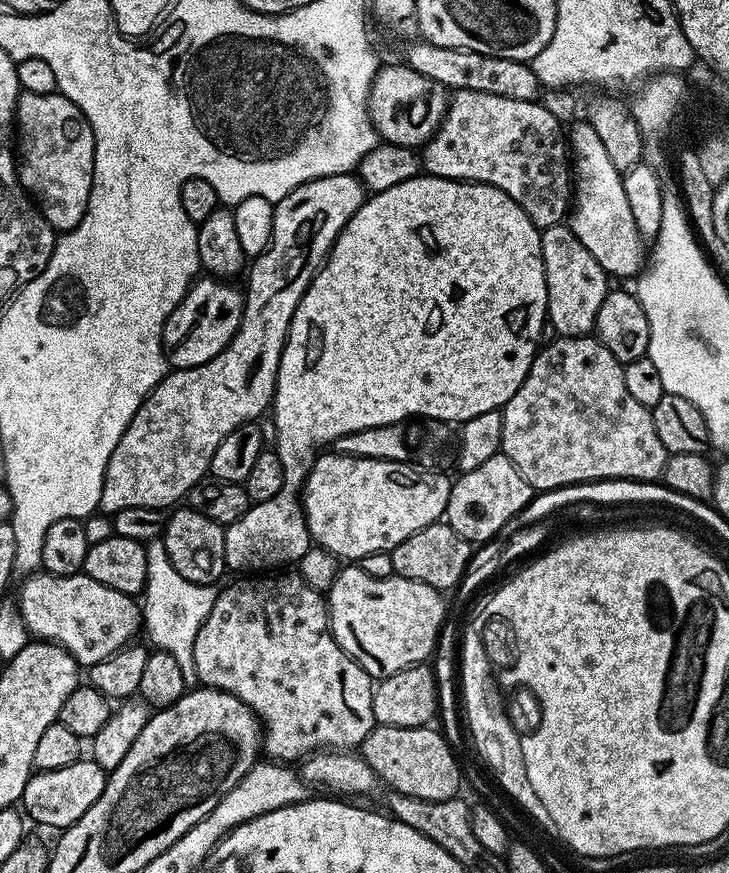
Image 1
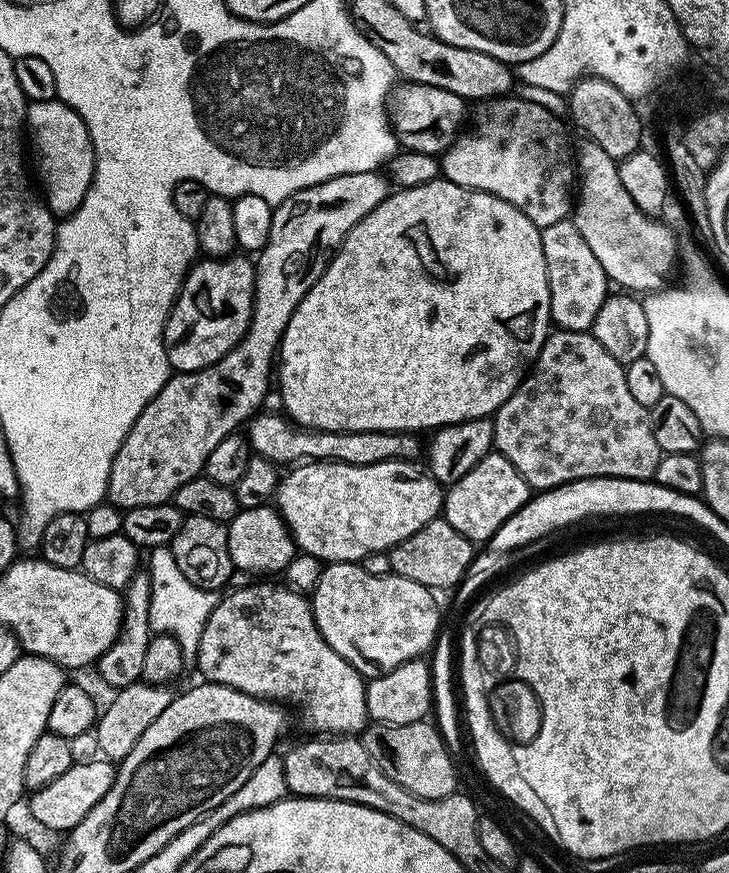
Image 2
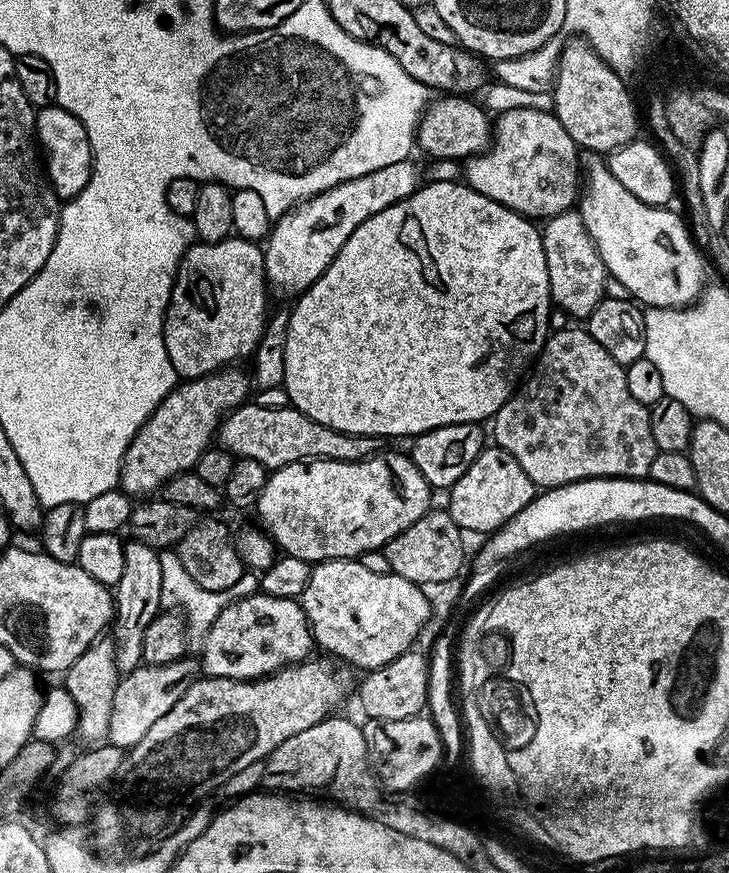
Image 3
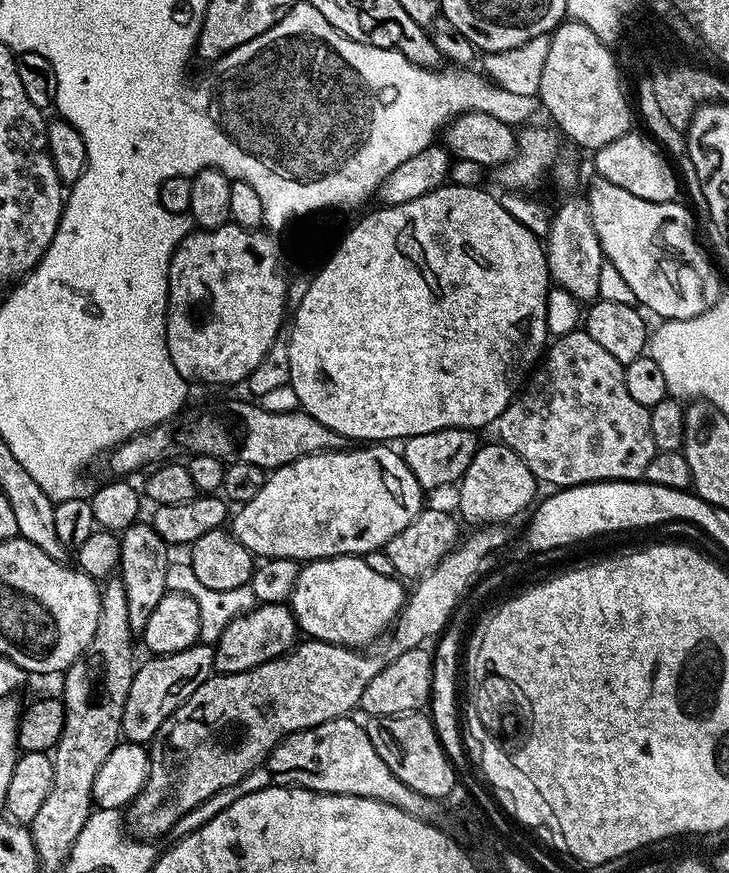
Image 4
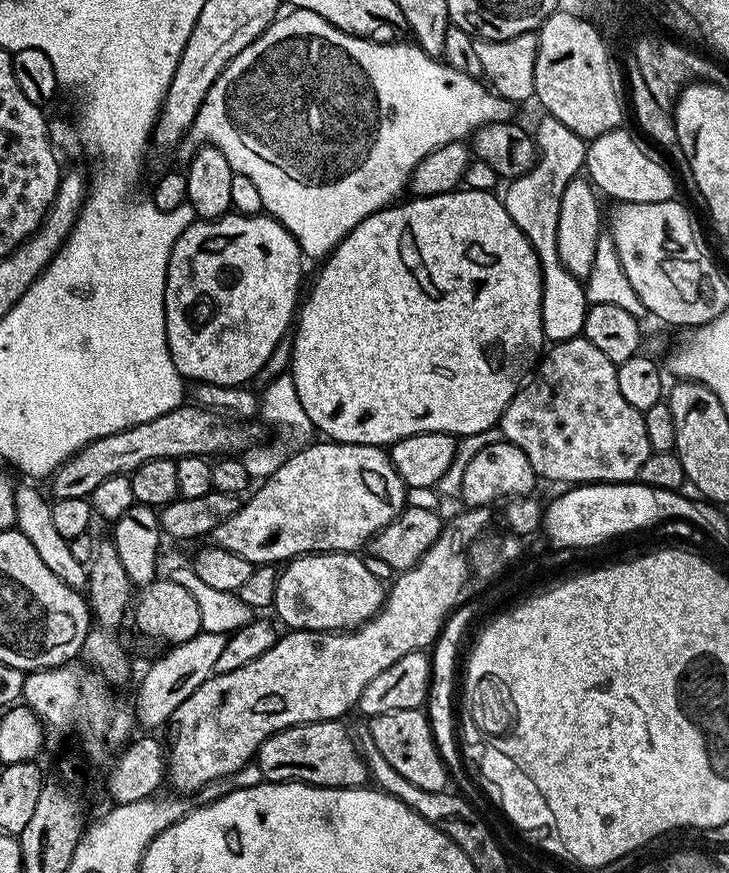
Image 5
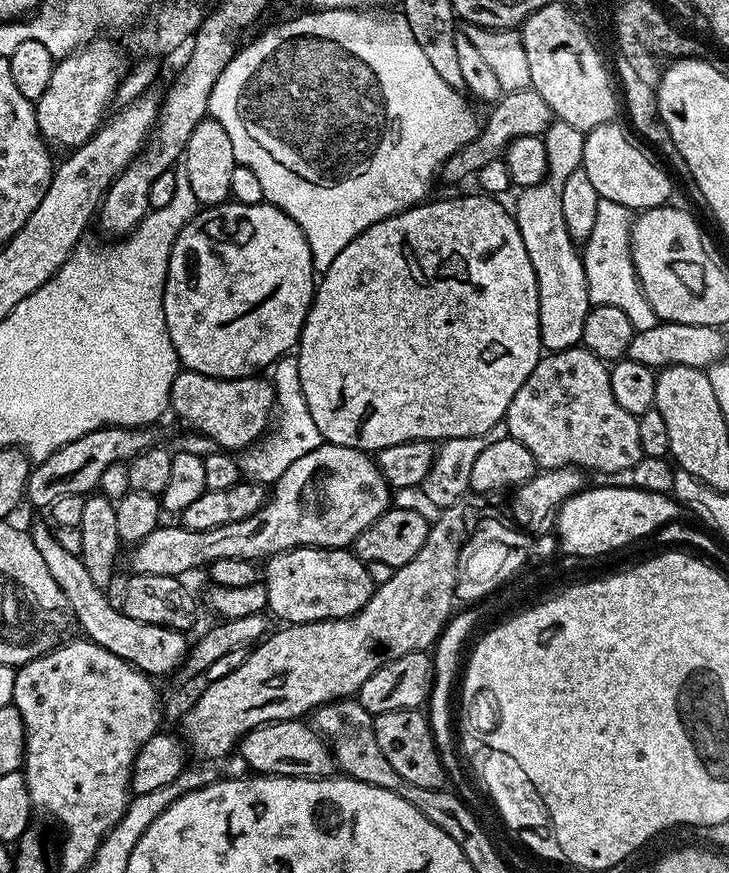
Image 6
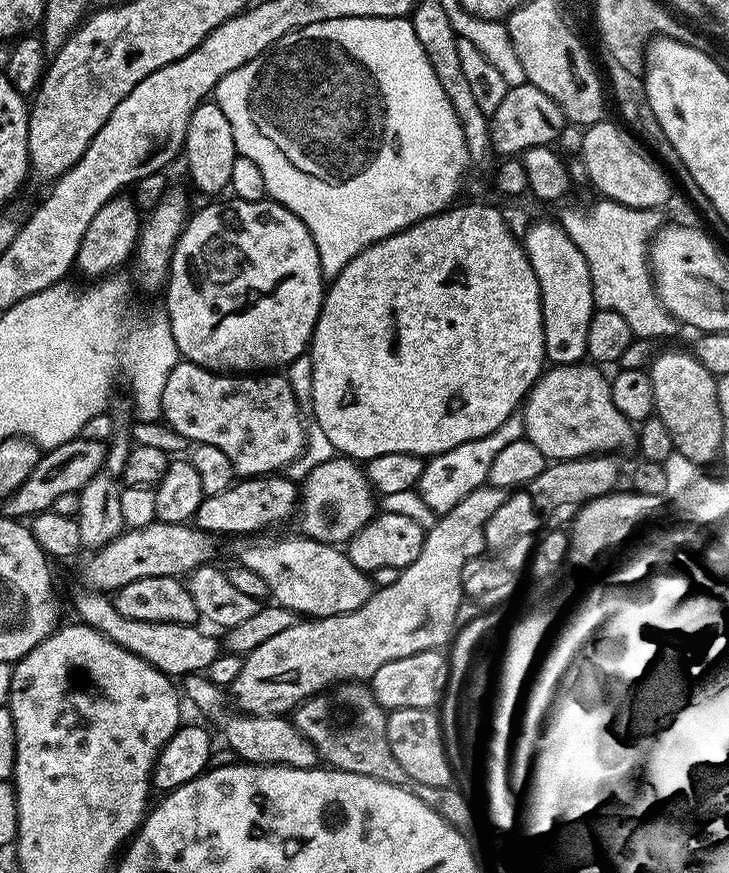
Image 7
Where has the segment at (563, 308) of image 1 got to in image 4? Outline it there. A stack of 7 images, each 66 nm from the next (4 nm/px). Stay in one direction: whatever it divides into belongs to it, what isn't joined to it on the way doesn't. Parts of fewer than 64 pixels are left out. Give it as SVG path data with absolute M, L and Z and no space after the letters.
M587 199L568 200L560 209L555 209L546 237L546 251L548 274L555 287L568 291L579 302L592 302L599 297L598 278L602 275L602 266L606 261L598 234L594 234Z

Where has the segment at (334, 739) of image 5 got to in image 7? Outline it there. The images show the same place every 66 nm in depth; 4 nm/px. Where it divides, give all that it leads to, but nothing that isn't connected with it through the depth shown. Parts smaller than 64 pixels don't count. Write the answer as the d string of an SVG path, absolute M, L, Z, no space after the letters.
M189 673L183 677L183 695L196 706L197 710L206 716L223 736L228 744L237 752L239 759L246 764L281 764L287 768L315 768L318 757L314 746L296 729L295 724L287 715L258 716L233 712L224 708L223 689L207 678L203 673Z

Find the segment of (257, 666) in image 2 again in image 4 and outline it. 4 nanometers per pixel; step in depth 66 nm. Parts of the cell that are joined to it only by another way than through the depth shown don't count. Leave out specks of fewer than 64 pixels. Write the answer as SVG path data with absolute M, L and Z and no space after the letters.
M287 603L261 604L234 618L214 645L214 668L217 673L231 673L249 671L257 668L267 660L273 660L291 652L298 640L296 619L292 616L292 609Z

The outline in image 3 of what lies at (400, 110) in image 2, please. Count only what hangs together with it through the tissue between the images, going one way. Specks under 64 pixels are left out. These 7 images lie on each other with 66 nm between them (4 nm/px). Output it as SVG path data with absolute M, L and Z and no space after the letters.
M444 94L439 98L441 100L433 99L425 107L420 118L420 127L416 129L419 151L421 148L422 151L429 152L432 160L454 159L459 162L487 152L494 135L494 124L489 113L477 101L477 105L472 101L475 99L464 94Z

